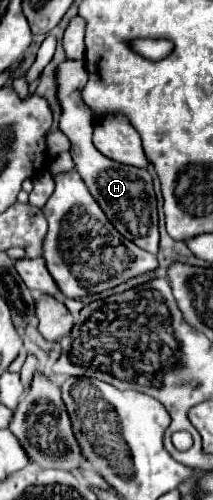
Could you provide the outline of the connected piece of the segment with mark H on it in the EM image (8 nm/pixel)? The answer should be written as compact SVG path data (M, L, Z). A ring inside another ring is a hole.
M64 60L57 68L57 96L62 104L62 114L59 120L59 129L68 136L72 148L70 154L76 164L76 172L84 178L88 190L104 208L108 220L122 232L124 238L132 240L142 250L156 254L158 252L158 214L156 214L156 196L152 188L152 176L148 170L118 164L104 154L100 154L92 144L94 123L90 108L82 100L82 88L86 85L89 72L80 60Z

